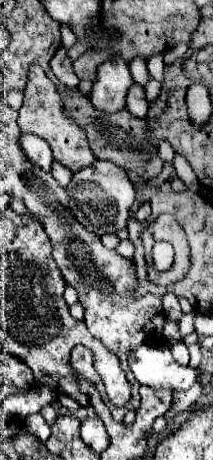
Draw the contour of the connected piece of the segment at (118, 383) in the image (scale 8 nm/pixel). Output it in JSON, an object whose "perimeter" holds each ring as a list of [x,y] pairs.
{"perimeter":[[[89,334],[89,342],[71,342],[71,344],[67,344],[67,348],[71,350],[75,344],[85,344],[93,350],[95,368],[97,368],[101,380],[105,382],[105,390],[107,390],[111,404],[125,406],[131,398],[131,386],[125,378],[125,372],[121,370],[121,366],[117,362],[117,356],[109,354],[109,350],[103,348],[103,344],[99,340],[91,340],[91,334]]]}

